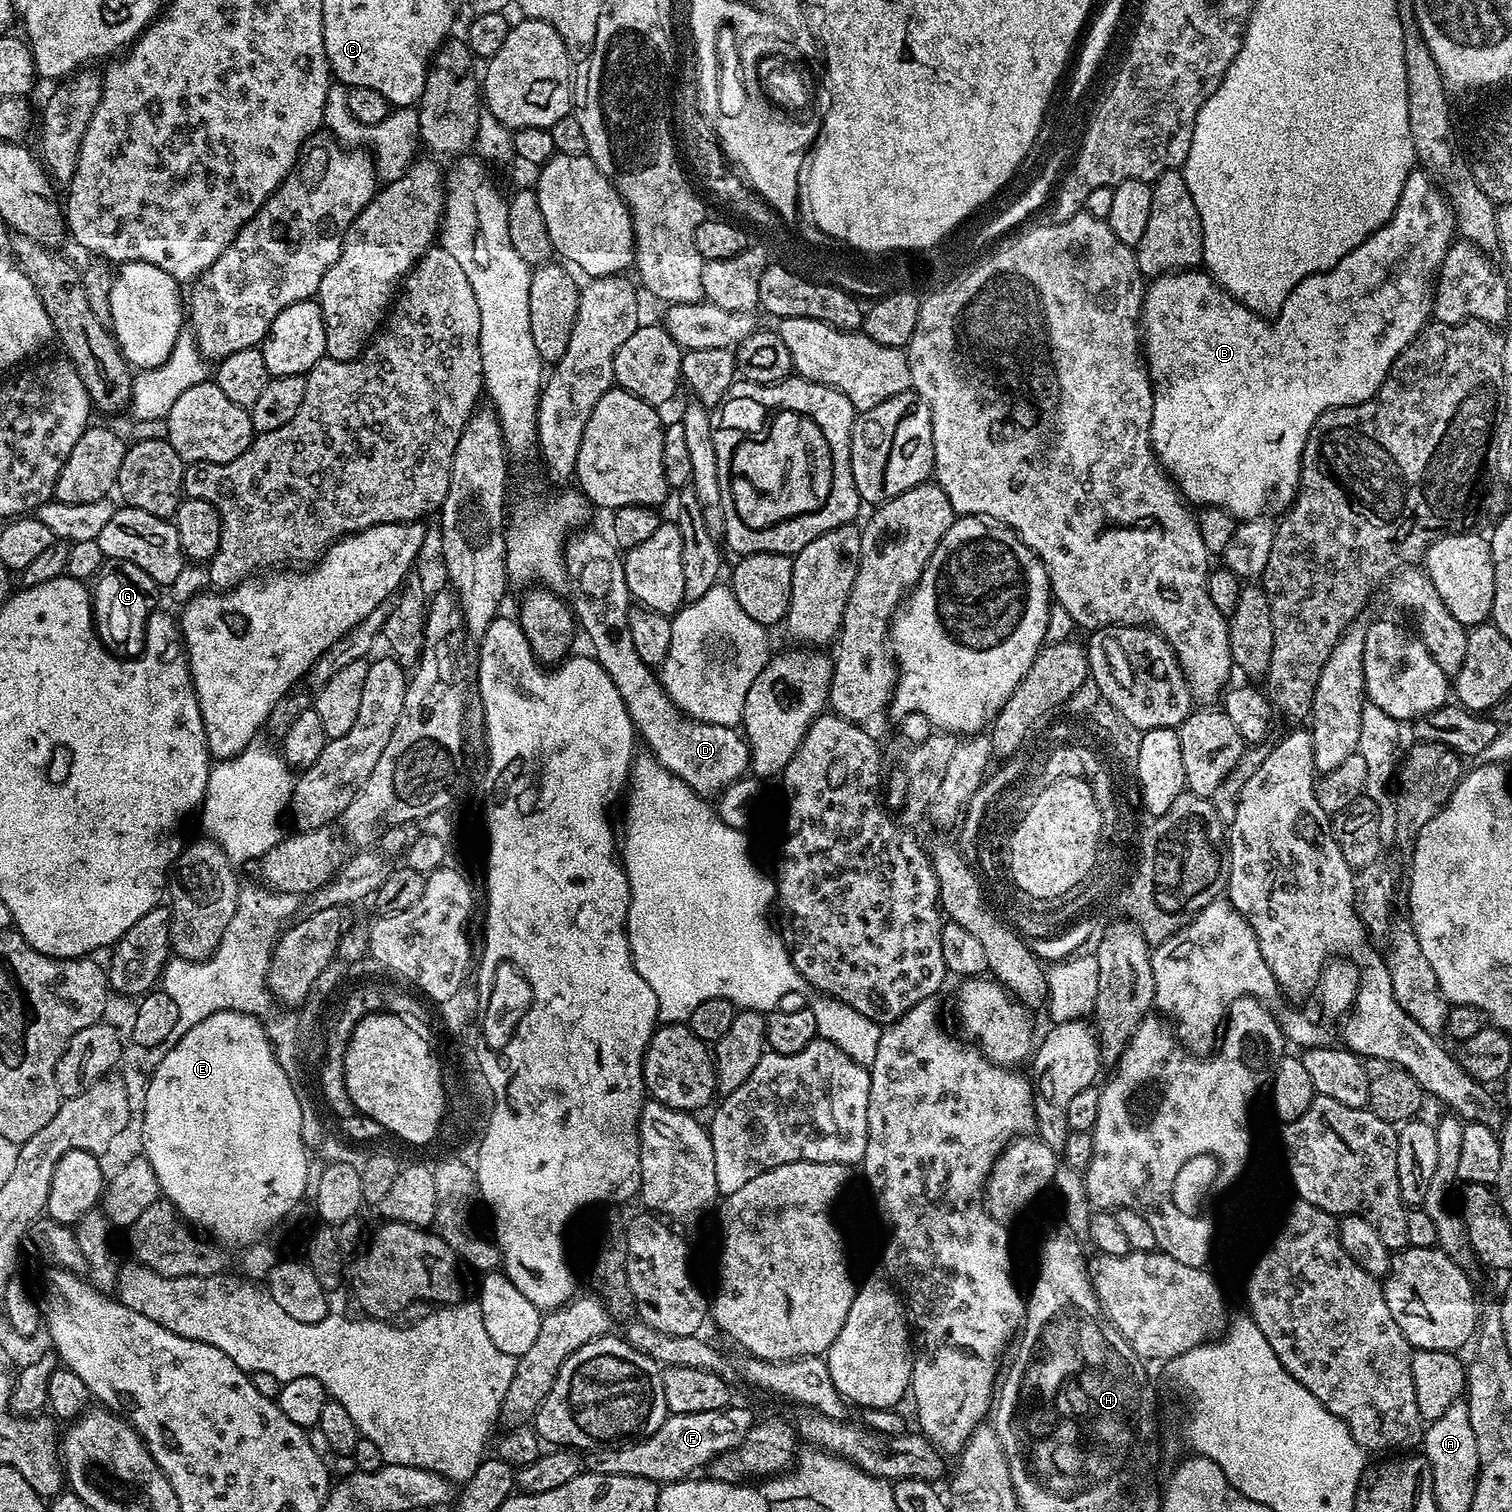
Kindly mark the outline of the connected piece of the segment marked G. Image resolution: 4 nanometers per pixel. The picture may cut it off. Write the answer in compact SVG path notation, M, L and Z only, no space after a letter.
M121 560L105 563L99 573L99 580L100 585L97 586L96 592L94 588L94 620L98 625L102 643L114 656L121 658L135 657L144 647L148 618L157 607L156 592L158 592L158 585L150 578L150 574L138 570L138 566L134 566L130 562L122 562Z

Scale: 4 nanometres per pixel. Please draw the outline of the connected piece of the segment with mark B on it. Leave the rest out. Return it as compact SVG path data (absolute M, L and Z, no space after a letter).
M1413 170L1408 174L1408 181L1402 190L1402 198L1398 198L1396 215L1391 216L1370 238L1366 238L1362 246L1350 250L1350 254L1346 254L1346 258L1342 258L1342 262L1338 262L1329 272L1318 272L1314 276L1305 278L1290 294L1290 298L1286 298L1280 315L1271 322L1257 316L1244 304L1238 303L1204 270L1168 272L1164 276L1155 277L1145 287L1140 319L1142 356L1146 361L1148 379L1152 381L1152 421L1148 433L1157 460L1164 467L1164 471L1172 477L1181 496L1189 505L1222 508L1229 515L1240 520L1255 520L1256 517L1265 515L1264 507L1268 504L1268 495L1271 492L1278 503L1284 504L1283 506L1291 505L1296 498L1296 487L1300 485L1302 450L1306 446L1306 438L1316 419L1330 408L1361 404L1372 397L1388 377L1390 366L1396 361L1398 354L1402 354L1408 343L1418 333L1424 331L1429 323L1434 312L1434 285L1438 269L1446 258L1448 247L1452 245L1455 232L1456 218L1443 191L1437 187L1427 172Z

